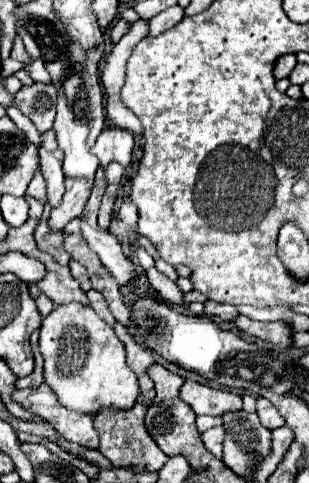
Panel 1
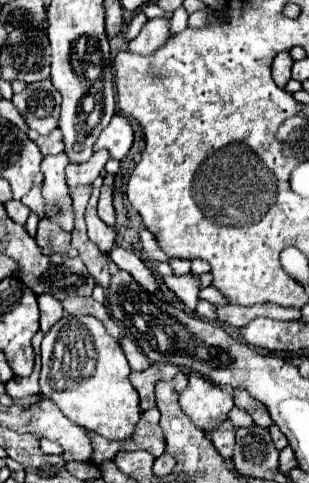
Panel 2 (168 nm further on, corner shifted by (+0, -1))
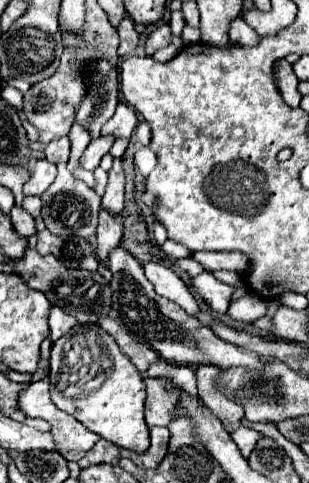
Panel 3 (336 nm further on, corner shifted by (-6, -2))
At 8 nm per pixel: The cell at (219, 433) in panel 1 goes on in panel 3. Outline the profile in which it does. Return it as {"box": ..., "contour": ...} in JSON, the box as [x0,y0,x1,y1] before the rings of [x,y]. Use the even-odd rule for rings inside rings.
{"box":[231,426,263,458],"contour":[[[241,426],[239,430],[235,430],[235,432],[231,434],[231,438],[233,438],[233,442],[239,446],[241,454],[247,458],[247,456],[253,452],[257,440],[263,438],[263,434],[259,434],[259,432],[255,432],[255,430],[249,430],[249,428],[243,428],[243,426]]]}

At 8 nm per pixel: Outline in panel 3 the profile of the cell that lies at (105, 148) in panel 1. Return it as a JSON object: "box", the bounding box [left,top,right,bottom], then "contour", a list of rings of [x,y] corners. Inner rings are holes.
{"box":[101,102,137,138],"contour":[[[119,102],[115,116],[101,128],[101,134],[113,134],[115,138],[129,138],[135,126],[137,126],[135,110],[129,104]]]}

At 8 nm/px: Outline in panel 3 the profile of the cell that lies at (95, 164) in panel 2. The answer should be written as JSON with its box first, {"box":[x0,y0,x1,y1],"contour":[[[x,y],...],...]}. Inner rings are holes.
{"box":[81,134,115,170],"contour":[[[109,134],[109,136],[99,136],[99,138],[91,140],[91,142],[89,142],[89,146],[87,146],[87,150],[83,152],[81,166],[83,166],[83,168],[87,168],[87,170],[95,170],[95,168],[99,166],[101,156],[103,156],[105,152],[109,152],[109,148],[111,148],[113,140],[115,140],[115,138],[113,138],[111,134]]]}

